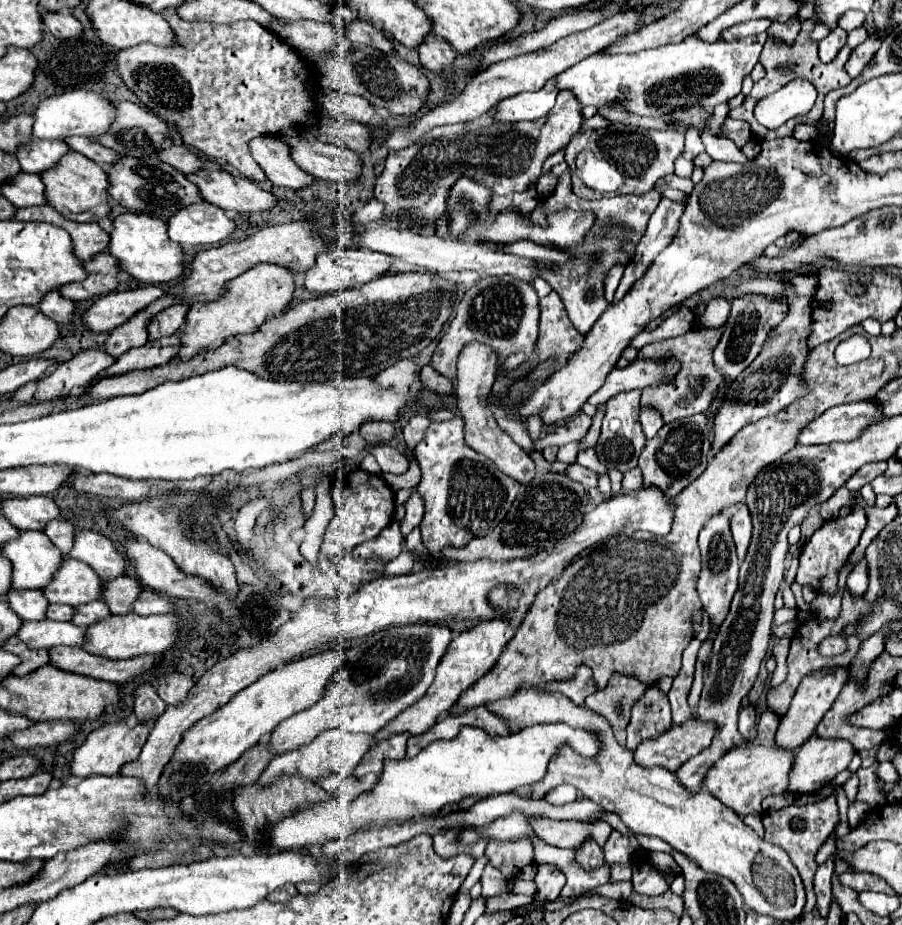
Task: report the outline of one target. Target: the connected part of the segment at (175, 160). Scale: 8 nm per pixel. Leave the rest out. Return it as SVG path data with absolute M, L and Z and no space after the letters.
M170 146L170 148L164 148L160 154L158 154L160 160L168 162L170 166L178 168L180 172L184 174L194 174L198 170L204 168L204 162L202 158L198 158L196 152L184 148L184 146Z

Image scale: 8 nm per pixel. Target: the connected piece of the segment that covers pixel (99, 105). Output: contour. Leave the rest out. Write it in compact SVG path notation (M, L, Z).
M72 90L52 98L46 98L38 104L34 112L34 136L42 140L66 140L68 136L86 136L90 140L100 138L110 130L110 124L116 118L114 102L100 92Z

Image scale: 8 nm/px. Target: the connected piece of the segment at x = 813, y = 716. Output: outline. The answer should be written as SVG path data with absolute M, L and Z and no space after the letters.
M822 668L822 670L816 670L816 672L808 674L802 680L802 684L800 684L800 688L798 688L794 700L792 700L792 706L790 706L788 714L780 720L774 744L778 748L786 748L786 750L800 748L816 732L818 722L830 710L830 706L834 704L834 700L840 694L842 686L846 684L846 680L848 680L848 674L844 672L844 668Z

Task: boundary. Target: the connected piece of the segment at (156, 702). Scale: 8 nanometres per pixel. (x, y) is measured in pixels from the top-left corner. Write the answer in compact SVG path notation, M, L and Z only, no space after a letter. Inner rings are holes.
M142 684L134 692L134 714L138 722L154 722L162 712L166 710L166 704L156 696L156 690L152 684Z

